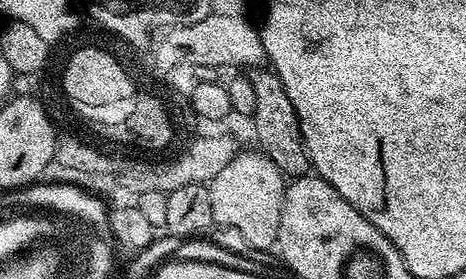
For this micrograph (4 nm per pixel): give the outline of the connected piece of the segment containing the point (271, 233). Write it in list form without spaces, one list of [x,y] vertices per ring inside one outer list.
[[[255,149],[243,153],[237,153],[209,184],[213,217],[220,228],[232,227],[249,246],[272,250],[279,238],[285,176],[268,155]]]

